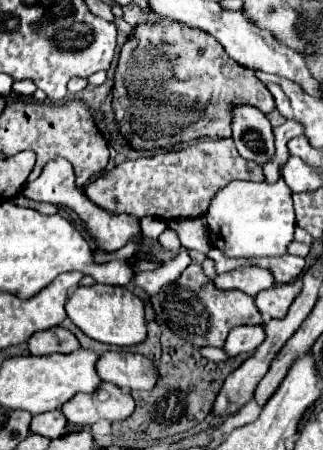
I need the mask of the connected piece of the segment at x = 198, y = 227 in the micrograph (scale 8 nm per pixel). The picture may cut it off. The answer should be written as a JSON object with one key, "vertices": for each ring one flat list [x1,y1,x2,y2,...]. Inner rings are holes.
{"vertices":[[204,216,196,220,194,218,192,220,174,220,174,222,168,222,168,228,176,230,184,248,200,250,204,254,212,250,212,244,208,242,208,224]]}

